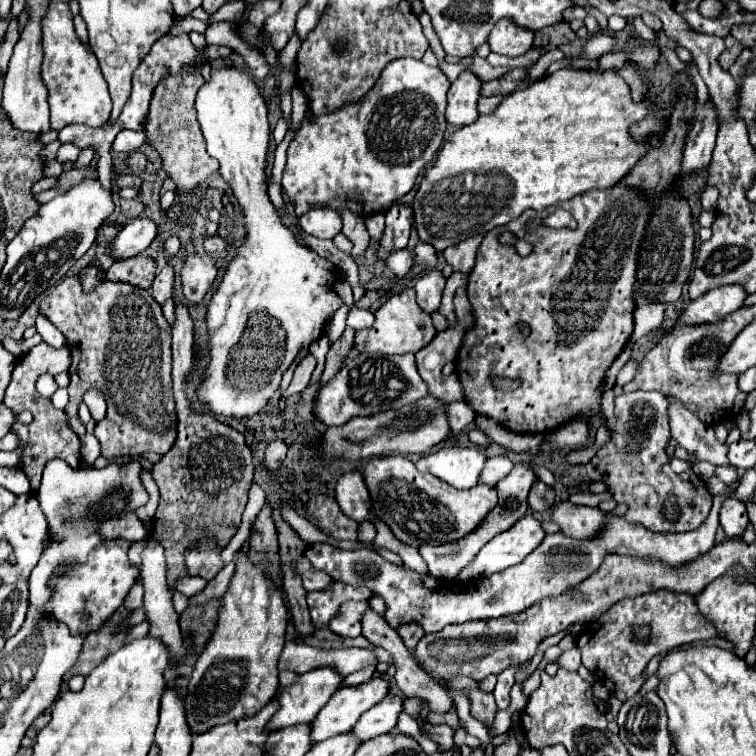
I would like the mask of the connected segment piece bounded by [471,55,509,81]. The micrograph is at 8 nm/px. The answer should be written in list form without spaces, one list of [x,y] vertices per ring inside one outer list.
[[[471,55],[473,59],[473,65],[471,65],[471,71],[475,71],[481,81],[491,81],[491,79],[497,79],[499,75],[505,75],[509,69],[507,67],[491,67],[485,59],[477,57],[477,55]]]

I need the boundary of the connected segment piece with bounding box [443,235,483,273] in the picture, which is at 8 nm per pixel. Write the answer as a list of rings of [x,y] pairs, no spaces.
[[[475,235],[457,245],[447,247],[443,251],[443,255],[449,261],[449,265],[453,267],[453,271],[463,271],[463,273],[471,271],[471,267],[475,263],[475,253],[477,253],[481,241],[483,241],[483,235]]]

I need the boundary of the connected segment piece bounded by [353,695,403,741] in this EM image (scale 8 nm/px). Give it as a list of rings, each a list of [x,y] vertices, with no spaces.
[[[387,695],[387,699],[381,699],[375,707],[371,707],[369,711],[365,711],[365,715],[359,717],[359,723],[353,727],[353,731],[361,741],[389,733],[397,727],[401,713],[403,713],[403,697]]]

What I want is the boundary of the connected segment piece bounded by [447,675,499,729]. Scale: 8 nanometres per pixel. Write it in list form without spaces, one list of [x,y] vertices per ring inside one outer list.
[[[457,675],[455,679],[449,679],[447,681],[449,689],[453,691],[461,691],[469,697],[471,701],[471,715],[481,721],[487,729],[493,727],[493,721],[495,721],[495,715],[497,715],[497,705],[495,705],[495,697],[493,697],[493,691],[485,693],[479,683],[475,683],[475,679],[467,679],[467,677],[461,677]]]

